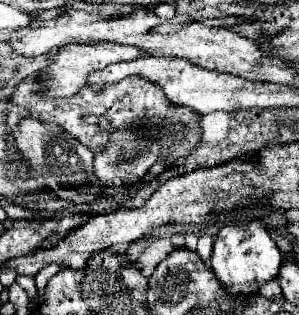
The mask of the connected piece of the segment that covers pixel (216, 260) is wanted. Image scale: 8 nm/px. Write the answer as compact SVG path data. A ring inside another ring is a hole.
M253 219L249 223L219 229L211 253L211 269L231 295L253 295L265 281L277 277L281 259L283 255L263 223L259 219Z

